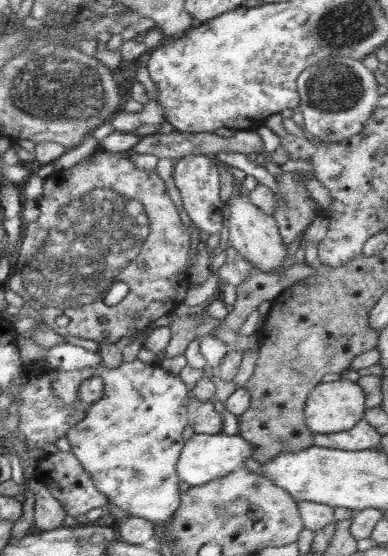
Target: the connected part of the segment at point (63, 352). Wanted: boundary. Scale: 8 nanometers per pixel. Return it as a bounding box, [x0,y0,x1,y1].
[44,343,103,371]

